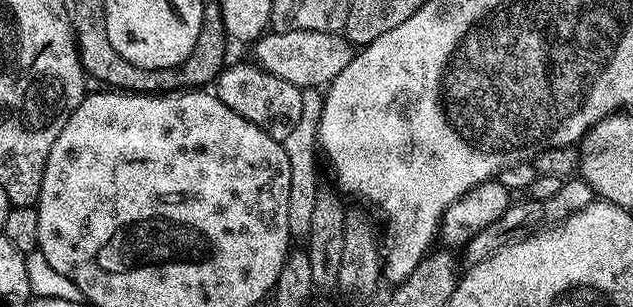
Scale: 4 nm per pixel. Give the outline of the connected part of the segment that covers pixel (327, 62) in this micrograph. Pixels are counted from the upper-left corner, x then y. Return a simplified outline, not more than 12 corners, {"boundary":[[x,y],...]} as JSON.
{"boundary":[[267,32],[254,61],[300,88],[326,88],[350,64],[339,32]]}

